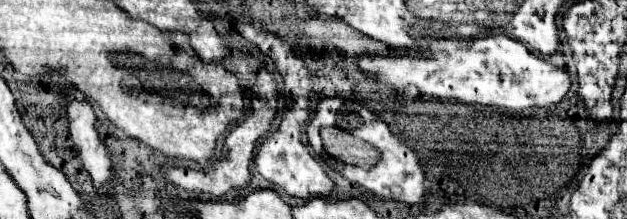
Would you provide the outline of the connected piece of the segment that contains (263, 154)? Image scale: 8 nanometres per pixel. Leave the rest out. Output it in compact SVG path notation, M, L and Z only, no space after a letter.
M296 111L286 113L280 127L262 141L254 165L256 171L270 183L286 189L286 193L290 197L298 197L298 199L310 199L310 197L328 197L332 191L332 181L328 179L328 175L324 173L322 165L308 153L308 149L302 145L300 141L300 125L302 121L298 121Z

